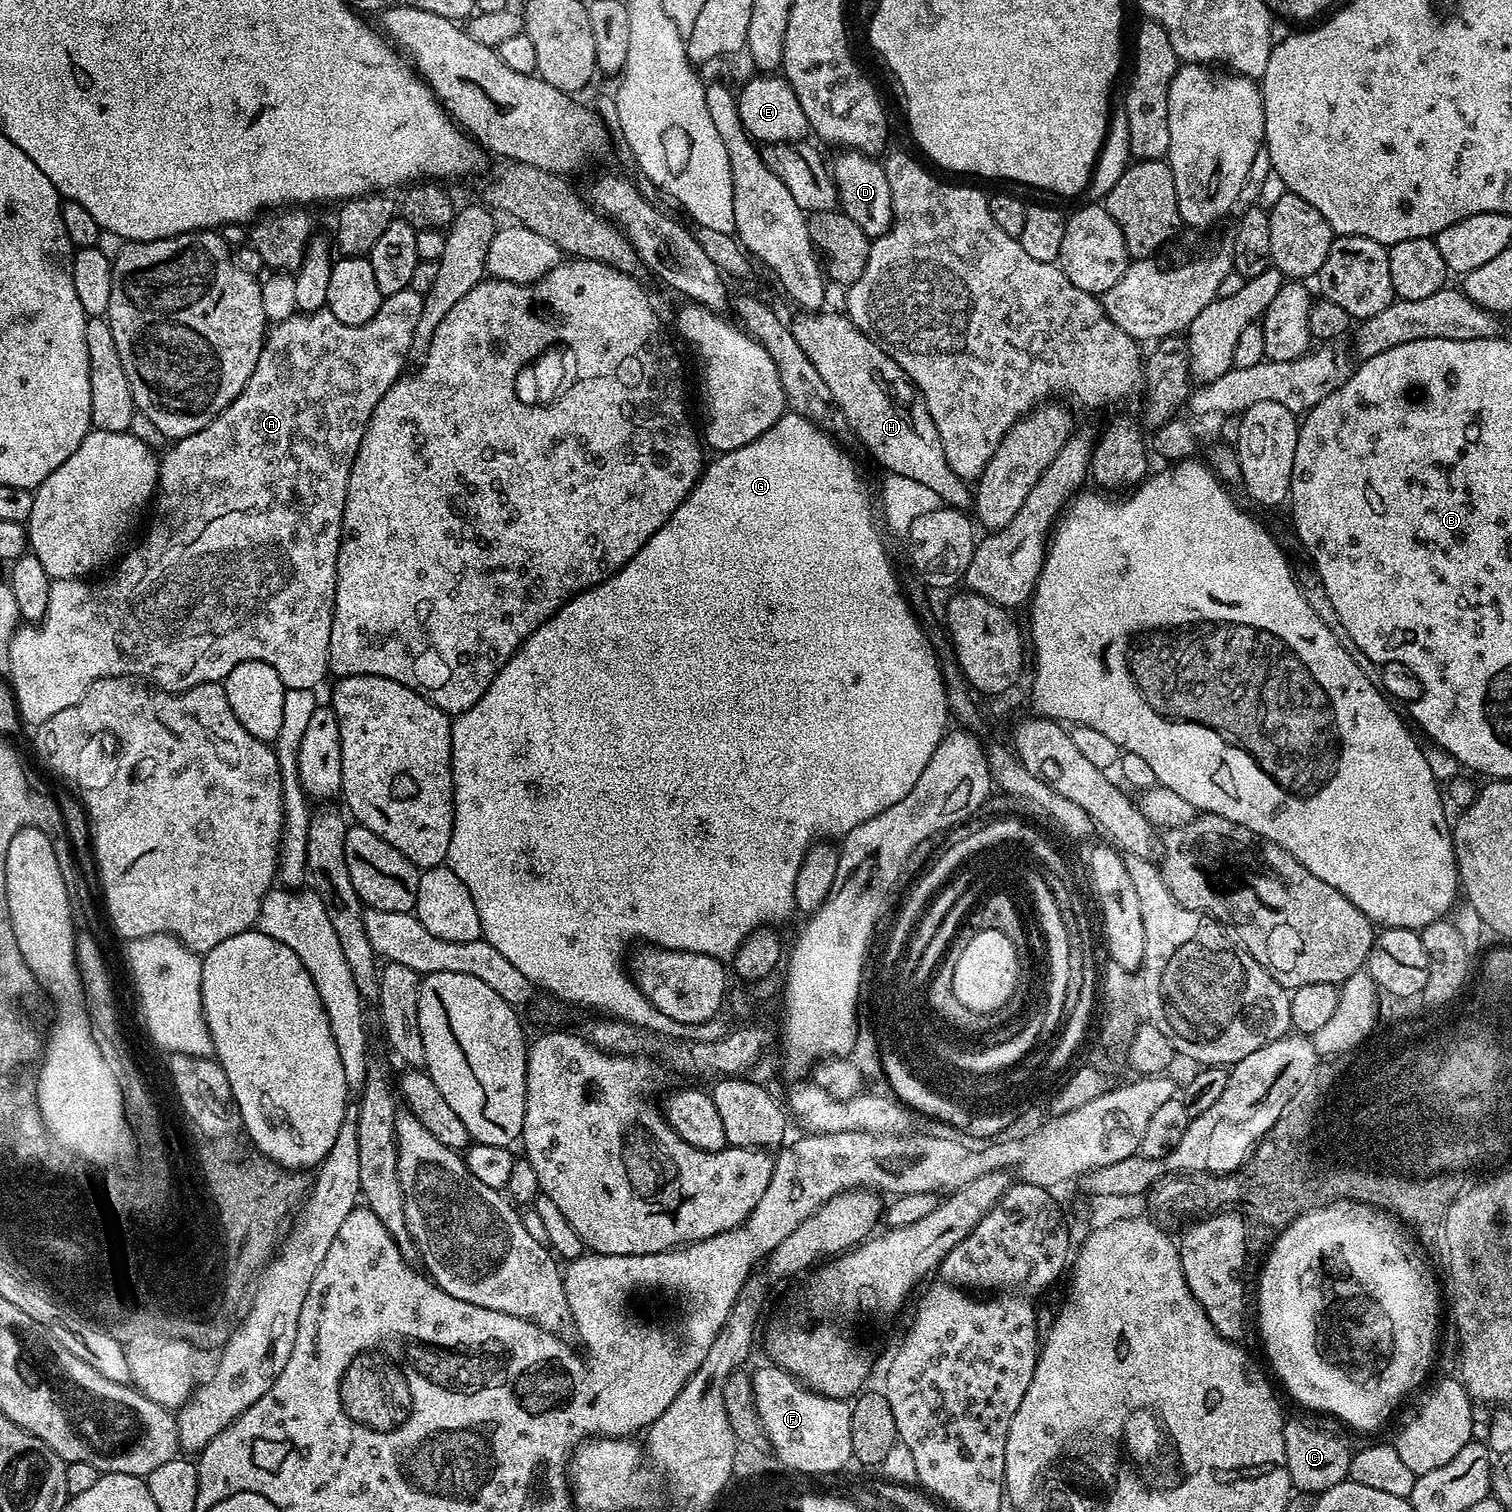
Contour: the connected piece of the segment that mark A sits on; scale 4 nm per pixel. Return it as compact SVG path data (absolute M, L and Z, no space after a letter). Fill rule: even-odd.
M411 288L402 290L393 296L383 297L380 301L380 309L378 314L374 314L374 318L370 318L370 322L366 322L362 326L346 326L342 322L338 322L338 318L334 318L334 314L330 314L326 310L319 312L309 312L307 314L295 314L296 316L288 316L276 329L273 327L267 333L264 341L264 349L258 354L258 366L254 366L254 374L250 374L250 382L246 382L246 386L242 390L242 394L238 394L238 398L234 398L232 405L228 407L222 414L218 414L218 418L214 418L214 422L210 422L210 426L206 426L202 430L198 430L198 434L190 434L183 436L181 440L175 441L165 456L162 456L160 463L160 479L158 487L154 493L154 507L152 512L152 525L148 528L148 533L144 536L144 545L136 548L120 565L116 568L116 573L109 580L100 580L97 584L91 584L91 579L77 578L75 580L53 580L52 590L50 594L50 606L46 610L42 622L35 626L21 626L16 629L16 633L12 636L12 646L8 661L10 663L10 683L12 691L16 694L16 705L20 707L21 717L25 721L28 720L32 726L39 726L42 722L46 722L54 714L58 714L58 710L66 710L66 706L74 706L86 694L86 690L95 680L101 680L107 676L131 676L133 678L143 678L145 681L151 682L155 687L164 689L165 692L175 692L183 694L189 692L191 688L197 688L200 684L215 684L223 681L225 676L230 674L230 670L234 670L236 664L241 664L247 660L261 660L270 666L274 666L274 670L278 670L278 678L282 678L285 689L290 688L311 688L317 687L316 683L329 675L328 651L330 650L330 634L332 619L335 614L335 586L336 586L336 559L338 558L340 539L344 533L344 507L346 506L346 490L348 489L348 479L350 478L350 470L354 458L358 454L358 446L364 437L366 426L372 417L372 411L378 406L378 402L386 394L386 390L390 390L390 386L405 371L404 359L407 358L408 352L413 351L412 339L414 338L414 330L418 326L418 318L422 318L422 306L424 305L424 297L421 293L412 291Z

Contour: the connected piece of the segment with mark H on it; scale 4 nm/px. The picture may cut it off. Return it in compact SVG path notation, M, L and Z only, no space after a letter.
M808 310L796 321L791 321L792 337L806 350L806 358L814 362L814 370L818 370L822 382L834 394L834 402L842 410L844 423L858 439L864 443L864 448L881 464L885 473L902 478L911 478L938 494L941 503L947 507L966 510L971 507L974 494L967 481L954 474L946 462L946 454L942 450L942 438L938 438L938 430L934 426L934 418L930 418L930 410L922 398L922 394L894 362L879 346L870 339L853 320L848 319L843 311L828 312L829 310Z

